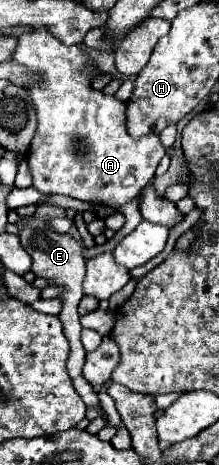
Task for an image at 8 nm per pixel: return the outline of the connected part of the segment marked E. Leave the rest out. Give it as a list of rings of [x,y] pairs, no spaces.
[[[32,215],[28,217],[28,221],[20,227],[18,231],[18,237],[20,237],[20,243],[22,247],[26,249],[26,253],[32,257],[32,273],[36,277],[42,277],[46,279],[50,285],[58,285],[58,287],[64,287],[62,295],[60,295],[60,301],[62,301],[62,311],[58,315],[58,319],[62,321],[62,327],[64,327],[64,335],[66,339],[70,341],[70,355],[68,355],[68,375],[72,379],[72,385],[74,389],[78,391],[78,395],[82,397],[82,401],[86,405],[92,405],[92,407],[100,407],[100,401],[98,401],[98,395],[92,391],[90,383],[84,379],[82,375],[82,365],[84,365],[84,357],[86,357],[86,351],[82,349],[82,341],[80,341],[80,315],[78,315],[78,301],[84,297],[82,293],[82,277],[84,277],[84,257],[82,257],[82,243],[72,239],[70,235],[62,235],[62,233],[56,233],[48,227],[50,219],[48,217],[38,217],[38,215]]]

